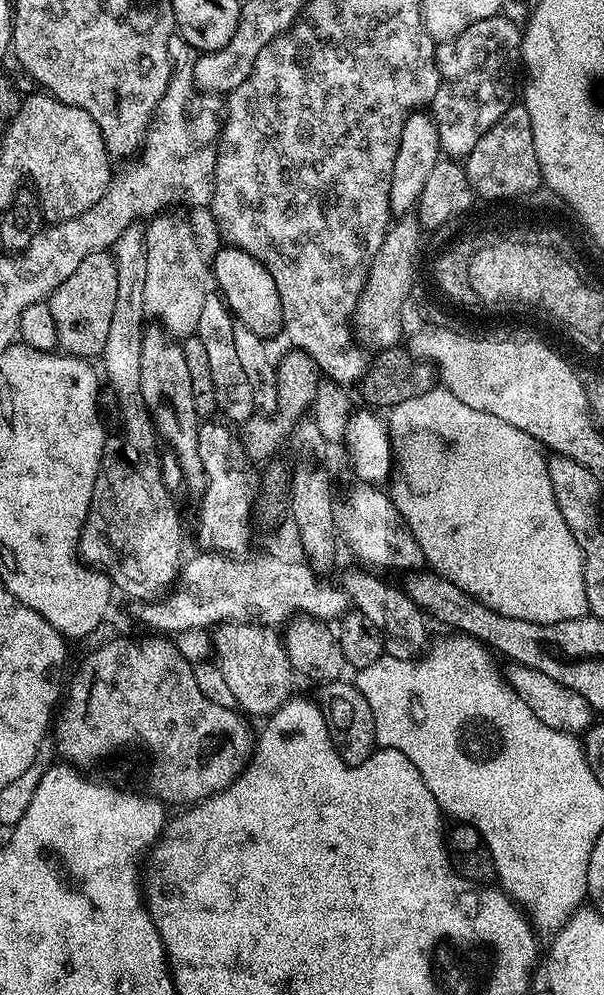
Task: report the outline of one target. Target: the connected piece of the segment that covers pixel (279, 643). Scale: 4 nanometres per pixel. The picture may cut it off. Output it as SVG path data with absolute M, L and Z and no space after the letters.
M221 623L215 629L215 632L217 631L216 640L214 636L214 656L215 652L217 656L215 656L215 659L219 663L222 675L226 677L226 682L230 685L230 691L234 693L236 708L249 717L261 716L261 718L267 718L274 715L294 692L294 689L292 689L294 671L287 656L281 633L279 631L276 633L274 629L267 628L264 624L267 623Z

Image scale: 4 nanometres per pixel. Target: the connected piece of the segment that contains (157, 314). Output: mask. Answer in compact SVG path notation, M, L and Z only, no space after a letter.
M157 214L147 221L145 242L147 253L147 277L145 310L158 322L169 336L187 338L196 335L198 318L202 314L202 302L210 294L208 264L204 252L192 233L192 228L176 216Z

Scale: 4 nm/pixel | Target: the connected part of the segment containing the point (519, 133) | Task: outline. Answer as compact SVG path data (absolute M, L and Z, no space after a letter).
M513 103L506 114L474 146L474 150L466 157L468 181L473 186L475 195L491 202L512 202L515 196L524 196L536 187L541 187L540 163L532 141L530 114L523 103Z

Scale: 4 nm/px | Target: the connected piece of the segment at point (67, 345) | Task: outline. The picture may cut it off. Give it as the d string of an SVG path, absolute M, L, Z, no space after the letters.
M111 251L95 252L82 263L74 274L70 274L62 286L52 291L46 303L50 314L54 314L56 327L55 343L67 355L81 358L99 357L109 337L110 321L113 319L114 302L117 301L118 270Z

